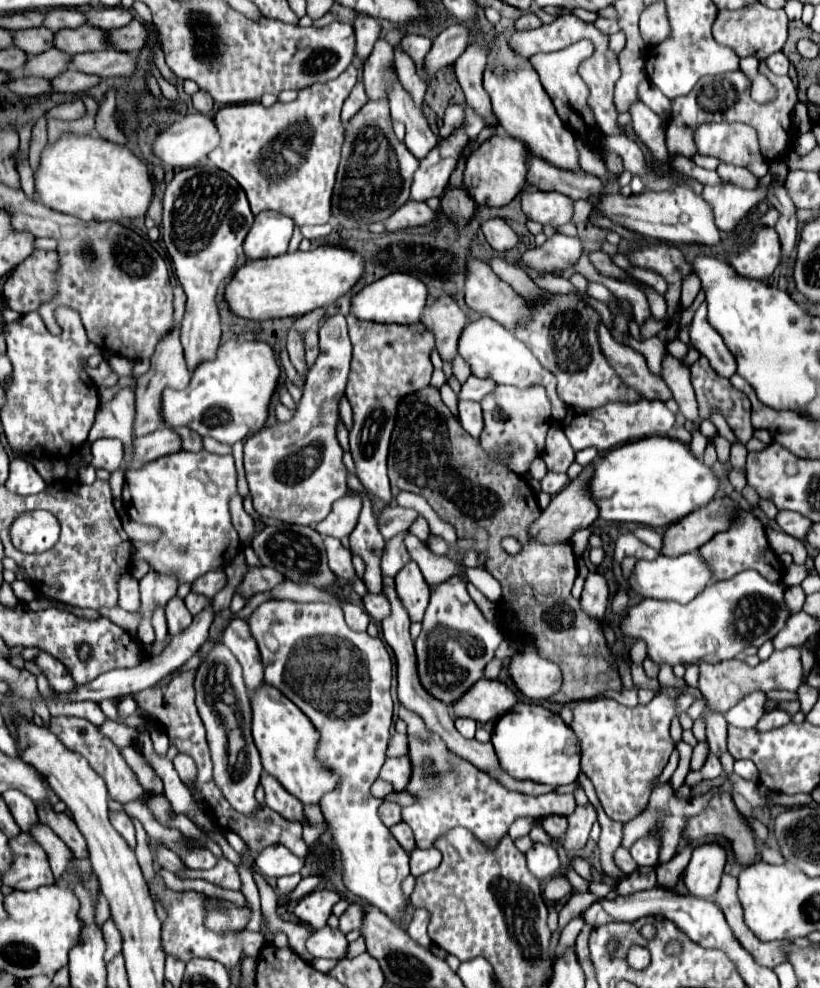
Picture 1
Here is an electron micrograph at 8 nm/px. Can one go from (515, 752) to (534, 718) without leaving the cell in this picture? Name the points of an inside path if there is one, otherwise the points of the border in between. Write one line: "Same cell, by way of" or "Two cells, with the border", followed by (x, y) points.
Same cell, by way of (523, 734)

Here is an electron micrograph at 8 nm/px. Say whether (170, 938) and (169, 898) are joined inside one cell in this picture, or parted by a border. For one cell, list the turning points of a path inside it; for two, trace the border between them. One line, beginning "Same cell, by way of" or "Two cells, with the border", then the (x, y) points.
Same cell, by way of (170, 920)

